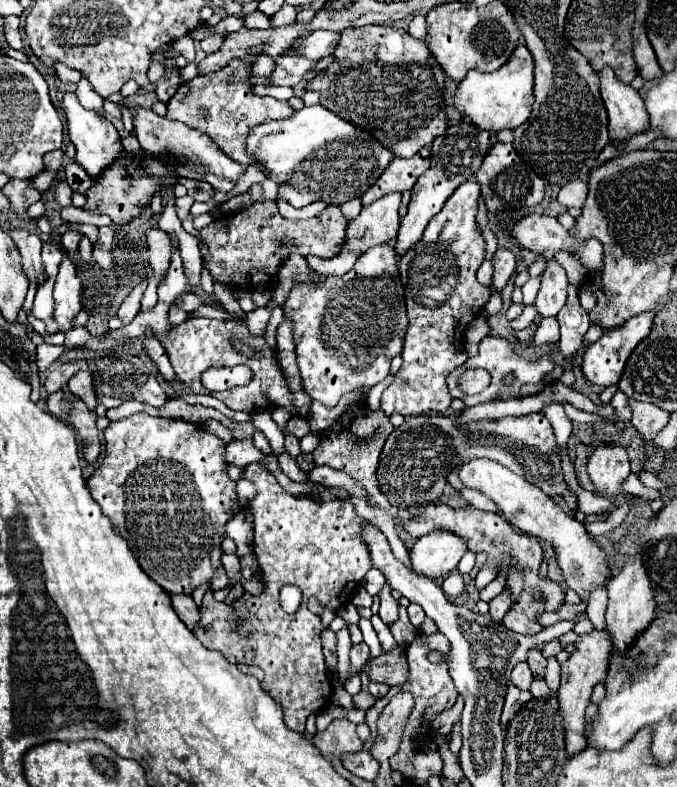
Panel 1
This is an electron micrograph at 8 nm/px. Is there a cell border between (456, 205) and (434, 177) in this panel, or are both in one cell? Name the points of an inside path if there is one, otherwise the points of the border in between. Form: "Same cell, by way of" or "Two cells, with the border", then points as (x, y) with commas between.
Two cells, with the border (417, 243), (422, 239), (423, 232), (432, 220), (432, 217), (442, 210), (444, 203), (450, 198), (455, 188), (471, 180), (471, 178), (475, 178)

